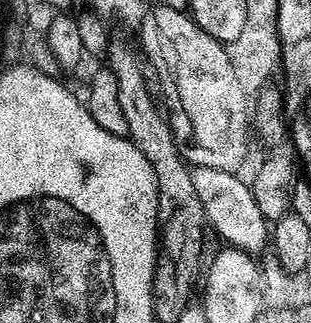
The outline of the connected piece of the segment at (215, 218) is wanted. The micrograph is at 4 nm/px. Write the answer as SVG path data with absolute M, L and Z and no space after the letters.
M194 167L191 171L193 188L205 208L208 225L226 241L232 249L245 251L252 256L259 256L269 244L269 223L257 207L250 185L236 173L221 172L220 169Z

